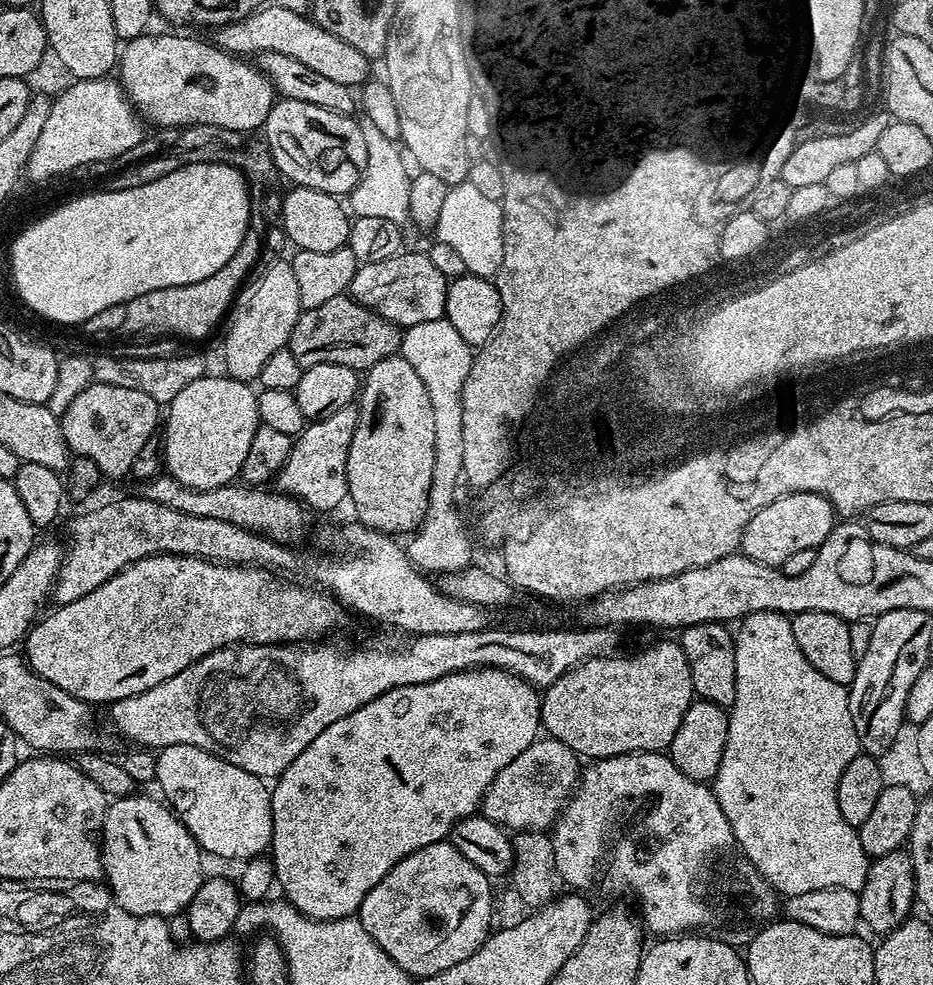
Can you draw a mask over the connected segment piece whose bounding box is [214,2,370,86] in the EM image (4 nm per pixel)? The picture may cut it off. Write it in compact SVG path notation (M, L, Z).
M279 2L269 3L267 6L252 12L245 20L239 20L233 24L223 24L221 28L215 29L214 43L217 48L224 49L241 58L251 57L266 51L278 51L287 57L296 58L311 70L321 73L323 77L331 81L360 86L369 79L368 64L370 57L362 54L362 50L354 50L350 42L342 42L330 30L326 30L307 15L286 10Z

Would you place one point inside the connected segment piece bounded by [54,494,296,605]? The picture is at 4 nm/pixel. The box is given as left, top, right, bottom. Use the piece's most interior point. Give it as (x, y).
(101, 543)

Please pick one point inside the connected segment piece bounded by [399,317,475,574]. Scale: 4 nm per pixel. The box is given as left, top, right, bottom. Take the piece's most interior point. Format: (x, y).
(441, 357)

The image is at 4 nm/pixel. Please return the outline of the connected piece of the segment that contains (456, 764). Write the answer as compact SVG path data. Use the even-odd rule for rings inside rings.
M472 668L468 672L455 672L449 676L438 678L425 684L411 684L390 690L354 710L354 714L346 714L346 718L338 718L331 726L326 726L290 766L271 785L273 806L273 836L270 847L272 868L276 872L275 883L281 888L283 899L297 908L302 915L310 919L330 920L355 917L360 911L362 902L384 875L402 858L414 854L414 850L422 850L422 846L430 846L439 840L448 840L452 828L458 821L467 816L475 816L480 812L480 803L484 800L486 790L498 778L502 766L510 766L526 746L533 744L541 735L540 722L541 693L531 684L501 668Z

